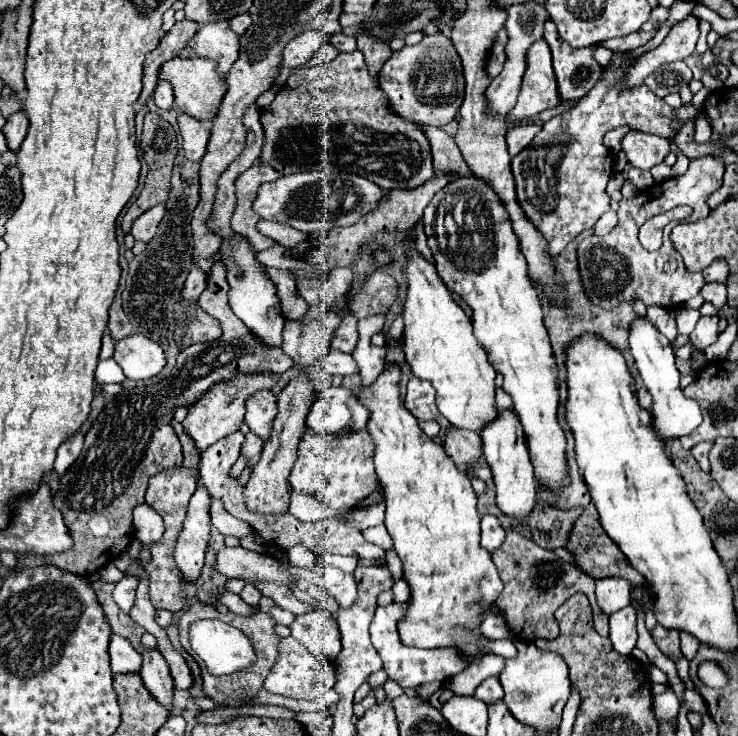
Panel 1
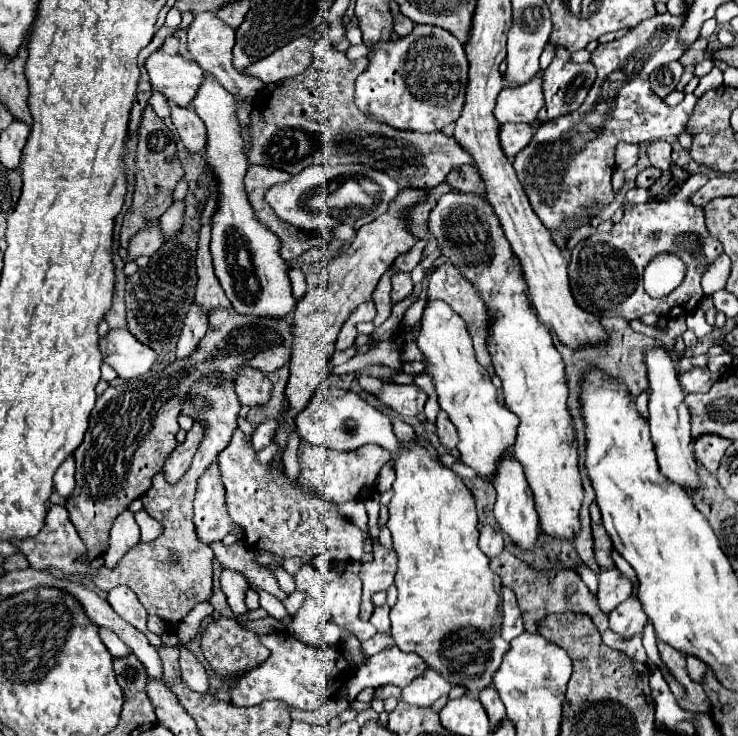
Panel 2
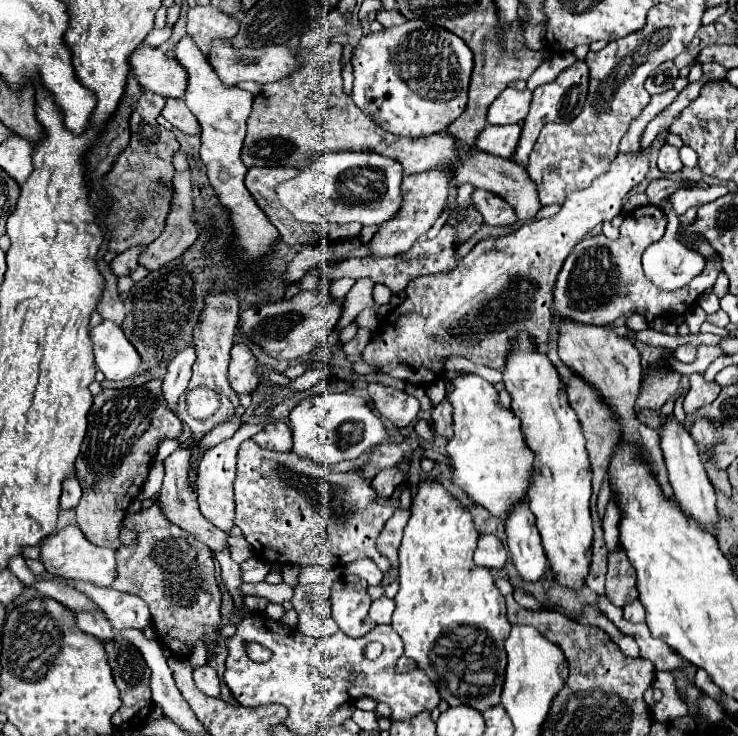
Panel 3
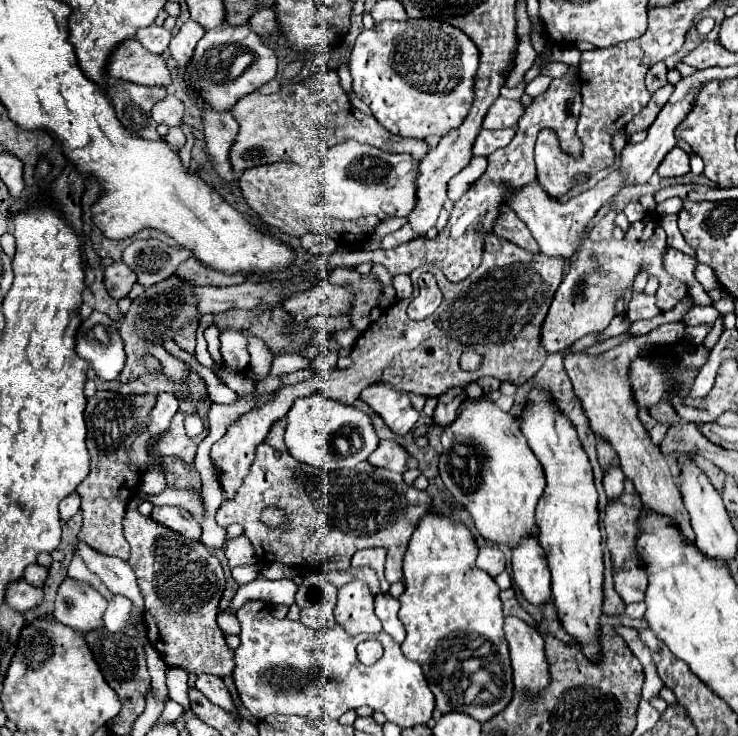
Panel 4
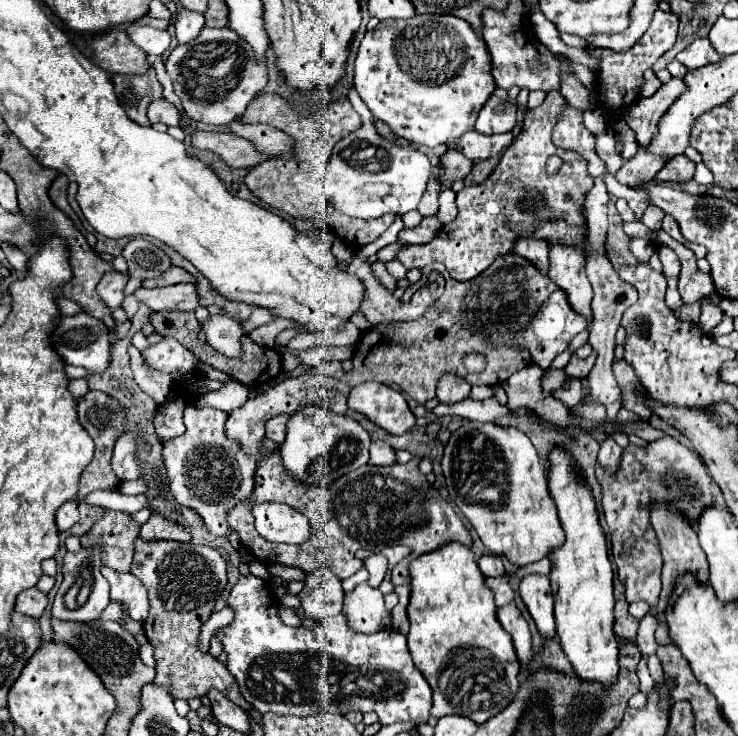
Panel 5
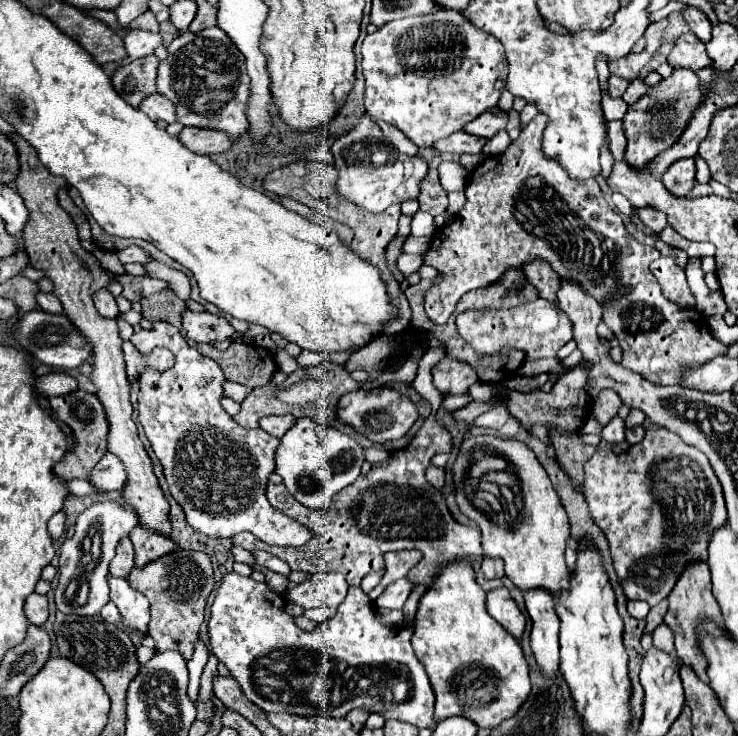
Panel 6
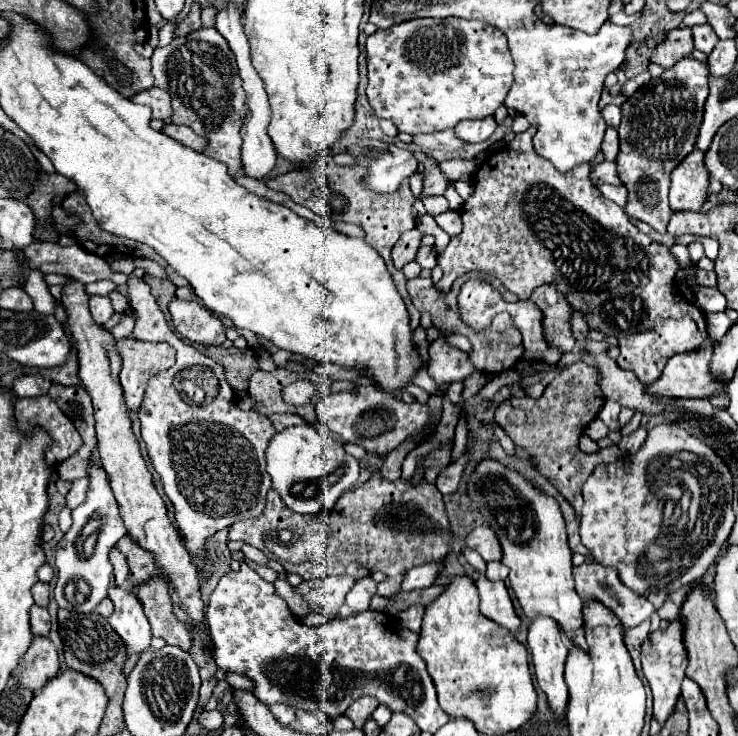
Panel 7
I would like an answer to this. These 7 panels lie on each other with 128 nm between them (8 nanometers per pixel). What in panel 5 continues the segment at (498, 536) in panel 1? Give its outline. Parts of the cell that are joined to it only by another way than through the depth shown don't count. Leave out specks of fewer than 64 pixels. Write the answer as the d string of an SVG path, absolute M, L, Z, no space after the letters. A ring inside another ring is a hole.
M486 554L486 556L482 556L482 558L478 560L478 568L480 568L480 572L482 572L486 578L490 578L490 576L504 576L504 564L502 564L500 556L496 556L496 554Z

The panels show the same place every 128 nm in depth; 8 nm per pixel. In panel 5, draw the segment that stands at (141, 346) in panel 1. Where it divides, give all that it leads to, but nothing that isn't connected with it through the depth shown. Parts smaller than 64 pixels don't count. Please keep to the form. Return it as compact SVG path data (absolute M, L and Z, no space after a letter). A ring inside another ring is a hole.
M86 312L76 314L76 316L62 316L62 320L56 326L56 332L52 334L52 344L66 364L82 366L82 368L98 372L98 374L102 374L104 370L110 368L110 362L112 362L110 360L110 348L112 348L110 328L104 322L94 320Z

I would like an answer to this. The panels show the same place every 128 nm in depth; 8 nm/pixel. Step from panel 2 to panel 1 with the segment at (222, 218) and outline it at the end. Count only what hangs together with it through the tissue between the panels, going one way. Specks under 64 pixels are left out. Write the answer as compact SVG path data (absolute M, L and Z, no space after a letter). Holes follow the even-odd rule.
M236 236L230 244L222 246L222 262L228 268L228 282L230 282L230 308L232 312L246 324L246 328L266 346L274 348L282 344L282 328L284 328L284 316L278 306L276 298L276 286L264 276L262 264L258 264L256 254L248 248L246 240L242 236Z

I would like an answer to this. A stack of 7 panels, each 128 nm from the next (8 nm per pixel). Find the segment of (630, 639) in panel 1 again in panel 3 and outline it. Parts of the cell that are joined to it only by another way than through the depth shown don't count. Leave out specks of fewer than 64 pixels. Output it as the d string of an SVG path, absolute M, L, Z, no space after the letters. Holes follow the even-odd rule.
M634 600L632 604L626 604L622 610L624 610L624 620L628 620L628 622L636 624L636 622L644 622L646 620L646 610L638 600Z

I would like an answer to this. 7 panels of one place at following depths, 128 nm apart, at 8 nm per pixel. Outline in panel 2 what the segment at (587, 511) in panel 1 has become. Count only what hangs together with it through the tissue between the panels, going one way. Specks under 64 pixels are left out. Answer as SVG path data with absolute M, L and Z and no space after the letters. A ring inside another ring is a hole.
M596 502L590 504L590 518L592 518L592 536L594 536L594 558L600 566L600 570L608 570L608 568L616 568L614 560L612 560L612 540L606 536L606 530L602 526L602 518L600 518L600 510L596 506Z

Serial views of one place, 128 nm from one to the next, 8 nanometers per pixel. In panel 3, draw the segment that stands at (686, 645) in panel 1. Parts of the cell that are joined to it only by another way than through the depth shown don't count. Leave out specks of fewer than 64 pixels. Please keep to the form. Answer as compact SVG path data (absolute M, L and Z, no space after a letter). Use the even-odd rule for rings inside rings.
M696 668L696 688L700 688L704 694L712 696L714 700L720 696L720 694L718 694L720 688L710 680L710 676L708 676L702 668Z

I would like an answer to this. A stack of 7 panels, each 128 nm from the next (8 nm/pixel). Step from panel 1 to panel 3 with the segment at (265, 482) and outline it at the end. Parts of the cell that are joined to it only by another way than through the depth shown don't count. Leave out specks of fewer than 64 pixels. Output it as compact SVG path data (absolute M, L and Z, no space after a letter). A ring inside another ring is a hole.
M432 170L432 172L424 172L424 174L416 174L416 176L406 176L402 180L402 204L400 204L400 212L396 212L396 216L384 224L380 224L378 232L370 238L370 242L366 242L366 248L370 250L368 258L390 258L390 256L400 256L404 252L408 252L408 248L412 248L412 244L424 236L432 224L438 220L438 216L444 210L446 204L446 192L450 188L450 174L448 172L440 172L440 170Z

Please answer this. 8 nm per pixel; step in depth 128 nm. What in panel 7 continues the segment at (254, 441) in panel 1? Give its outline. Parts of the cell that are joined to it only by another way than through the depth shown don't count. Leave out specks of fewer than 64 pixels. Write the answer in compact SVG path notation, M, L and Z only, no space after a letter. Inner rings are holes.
M272 414L268 416L272 420L272 426L276 428L276 432L282 432L288 426L298 426L304 424L304 420L298 414Z

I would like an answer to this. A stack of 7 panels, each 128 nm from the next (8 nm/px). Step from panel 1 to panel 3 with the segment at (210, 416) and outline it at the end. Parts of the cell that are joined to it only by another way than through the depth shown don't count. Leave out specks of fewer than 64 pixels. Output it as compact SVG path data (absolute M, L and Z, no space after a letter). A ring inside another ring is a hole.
M178 448L176 452L172 452L166 460L164 460L164 484L162 484L162 490L160 490L160 504L162 504L162 510L164 514L174 522L178 524L180 528L192 532L202 544L206 544L212 552L218 552L218 550L230 550L228 546L228 534L214 528L198 510L198 502L196 502L196 494L190 490L188 486L188 450L186 448Z

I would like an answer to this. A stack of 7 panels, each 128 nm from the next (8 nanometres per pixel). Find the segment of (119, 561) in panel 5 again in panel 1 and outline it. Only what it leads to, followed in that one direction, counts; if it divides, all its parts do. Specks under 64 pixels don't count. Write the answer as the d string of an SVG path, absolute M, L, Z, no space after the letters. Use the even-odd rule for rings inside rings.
M216 262L210 270L206 290L200 296L200 308L214 316L224 334L216 342L194 344L178 354L176 366L170 378L158 384L138 386L124 390L118 396L106 400L104 410L94 420L82 454L60 478L60 488L54 492L54 508L62 512L64 524L74 546L68 552L48 556L48 564L56 564L68 572L90 576L98 572L110 560L116 560L134 538L132 510L144 504L148 480L168 468L182 464L182 446L176 432L170 426L172 408L188 406L198 402L206 390L216 384L230 380L236 372L286 372L296 366L294 360L284 356L282 348L262 346L236 318L228 306L228 270L222 262ZM124 408L124 422L122 422Z

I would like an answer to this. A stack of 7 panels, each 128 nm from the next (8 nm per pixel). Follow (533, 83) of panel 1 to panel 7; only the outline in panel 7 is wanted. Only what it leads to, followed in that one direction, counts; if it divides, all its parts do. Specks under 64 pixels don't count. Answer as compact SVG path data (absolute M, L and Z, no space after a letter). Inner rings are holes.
M486 116L482 120L462 120L454 132L464 142L484 142L496 130L494 116Z

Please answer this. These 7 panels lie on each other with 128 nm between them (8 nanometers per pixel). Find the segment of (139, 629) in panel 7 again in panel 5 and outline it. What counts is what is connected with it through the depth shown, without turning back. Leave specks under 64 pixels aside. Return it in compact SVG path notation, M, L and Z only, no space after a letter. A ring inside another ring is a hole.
M102 566L100 572L110 584L110 598L124 602L132 620L144 622L148 616L148 594L144 584L132 576L132 572L116 572L108 566Z

